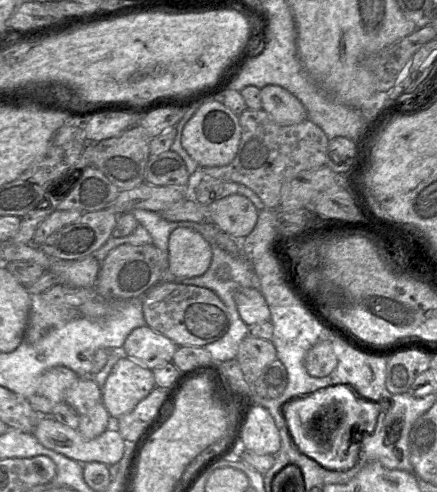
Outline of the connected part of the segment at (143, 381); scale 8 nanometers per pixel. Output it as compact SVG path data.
M120 354L101 387L102 403L110 416L119 418L132 411L135 406L144 399L156 387L153 370L143 366L139 362Z

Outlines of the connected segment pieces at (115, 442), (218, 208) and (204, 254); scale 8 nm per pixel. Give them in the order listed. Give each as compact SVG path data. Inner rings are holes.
M50 416L41 418L33 435L46 448L83 465L89 462L100 462L107 466L118 464L127 450L127 443L117 430L107 429L98 437L86 440L78 430Z
M238 193L216 200L205 208L206 220L236 240L242 240L253 230L259 214L255 205Z
M178 227L169 236L168 269L177 277L192 278L204 274L210 266L212 250L197 231Z

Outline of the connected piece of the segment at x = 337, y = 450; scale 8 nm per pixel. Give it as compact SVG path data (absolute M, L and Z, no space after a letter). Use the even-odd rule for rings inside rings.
M346 385L327 386L308 395L294 397L283 408L296 447L324 468L338 471L349 470L356 465L360 452L359 434L374 431L380 412L379 403L361 397Z

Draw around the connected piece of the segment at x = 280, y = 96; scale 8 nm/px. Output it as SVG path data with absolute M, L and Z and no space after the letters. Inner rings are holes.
M267 85L260 91L262 109L277 123L293 125L307 119L304 105L285 88L278 85Z

